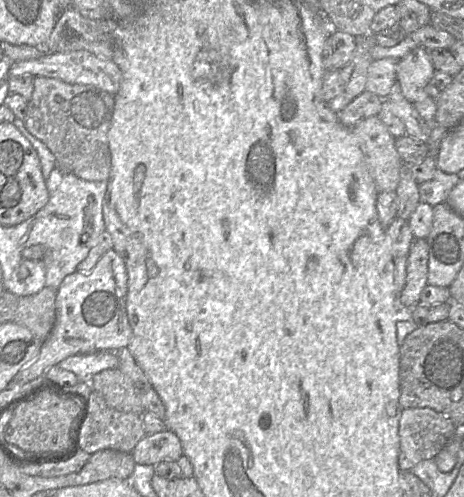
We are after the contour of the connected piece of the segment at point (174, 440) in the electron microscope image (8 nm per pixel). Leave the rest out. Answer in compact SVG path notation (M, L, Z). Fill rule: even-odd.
M170 430L144 436L131 454L136 464L153 466L184 455L180 439Z

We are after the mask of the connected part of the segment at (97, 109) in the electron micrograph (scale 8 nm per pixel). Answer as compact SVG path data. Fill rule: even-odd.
M35 76L33 94L23 122L26 129L50 149L57 166L63 171L82 180L107 181L111 171L107 133L114 108L115 94L91 85Z

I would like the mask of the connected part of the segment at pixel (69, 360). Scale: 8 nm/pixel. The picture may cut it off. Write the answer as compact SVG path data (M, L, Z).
M94 352L69 356L58 365L73 372L80 382L90 383L96 373L118 368L119 360L116 352Z

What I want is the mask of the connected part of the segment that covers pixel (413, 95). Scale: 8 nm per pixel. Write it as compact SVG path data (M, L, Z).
M417 47L397 63L397 82L404 97L412 104L425 97L425 88L432 82L436 71L429 52L423 47Z

